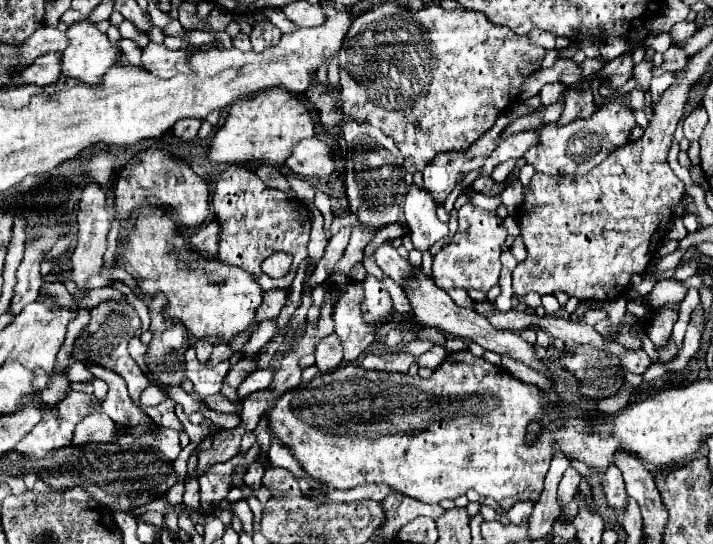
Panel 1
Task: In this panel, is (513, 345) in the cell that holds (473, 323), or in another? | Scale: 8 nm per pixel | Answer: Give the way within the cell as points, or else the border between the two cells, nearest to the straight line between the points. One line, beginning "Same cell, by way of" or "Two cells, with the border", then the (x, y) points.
Same cell, by way of (491, 336)

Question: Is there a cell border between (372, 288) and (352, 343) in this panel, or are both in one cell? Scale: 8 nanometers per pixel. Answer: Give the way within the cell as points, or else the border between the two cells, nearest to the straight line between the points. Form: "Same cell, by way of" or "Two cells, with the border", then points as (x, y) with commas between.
Two cells, with the border (361, 283), (363, 287), (363, 299), (360, 305), (362, 310), (363, 322), (366, 322), (368, 325), (376, 325), (378, 327)

